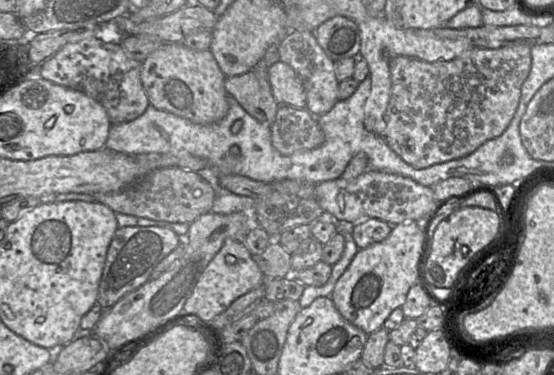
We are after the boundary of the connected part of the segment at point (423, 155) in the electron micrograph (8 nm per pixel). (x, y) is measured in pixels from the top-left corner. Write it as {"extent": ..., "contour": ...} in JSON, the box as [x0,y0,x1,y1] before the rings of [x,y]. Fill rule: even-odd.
{"extent":[381,46,531,168],"contour":[[[531,46],[496,49],[474,47],[450,61],[426,62],[418,58],[390,58],[391,94],[383,115],[381,137],[406,163],[414,168],[467,156],[487,140],[500,136],[510,124],[519,104],[521,86],[531,68]]]}

